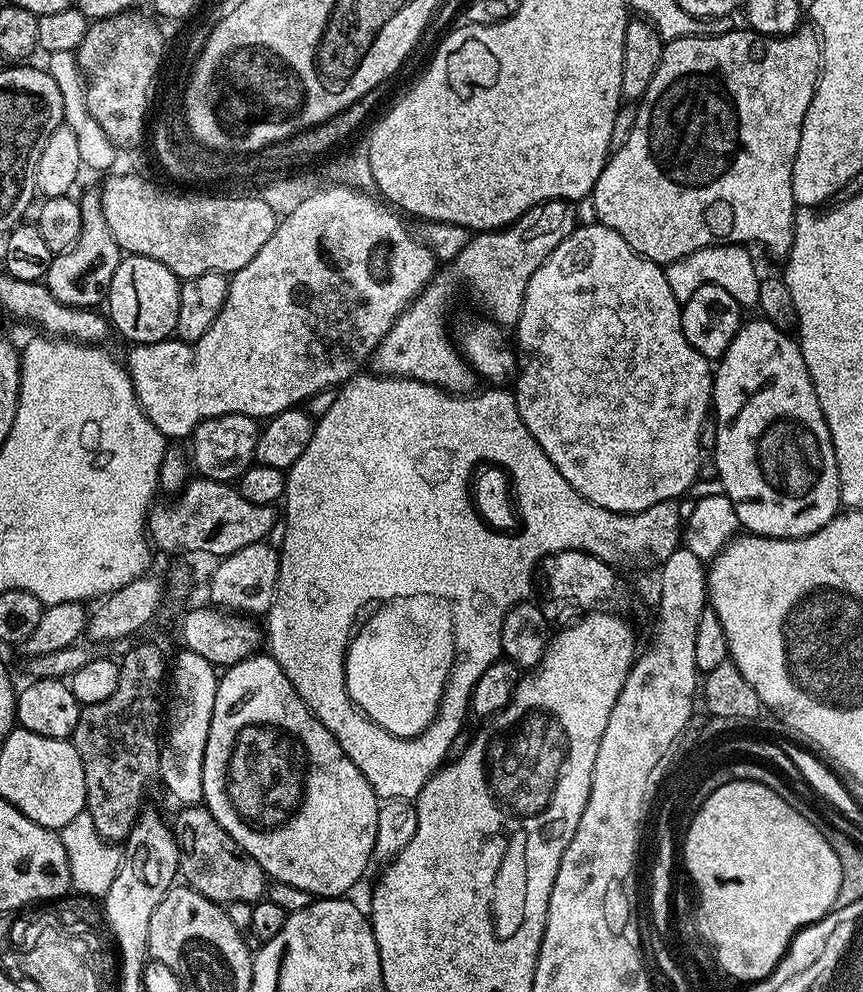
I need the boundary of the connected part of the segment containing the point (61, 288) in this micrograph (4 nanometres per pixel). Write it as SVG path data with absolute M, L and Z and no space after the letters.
M95 191L88 192L85 196L81 195L79 201L82 210L82 234L78 234L78 242L74 242L74 246L70 246L70 250L53 255L48 267L46 283L50 294L54 294L54 298L58 298L58 302L62 302L71 308L96 310L107 301L110 282L114 282L114 270L118 270L122 253L118 242L114 242L114 234L110 230L110 226L106 226L106 218L100 209L99 195Z

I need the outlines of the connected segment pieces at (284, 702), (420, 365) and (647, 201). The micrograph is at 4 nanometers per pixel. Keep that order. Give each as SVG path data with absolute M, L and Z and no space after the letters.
M253 654L242 662L227 665L217 682L217 698L214 699L213 718L210 720L209 738L206 740L205 764L202 766L203 807L214 814L218 826L222 826L222 830L226 830L226 834L230 834L234 842L238 842L241 850L250 854L250 858L254 858L258 866L262 866L265 877L281 884L298 886L298 890L306 890L314 898L343 897L363 878L368 864L373 863L372 851L378 834L378 810L381 801L374 794L370 782L362 778L362 770L358 770L358 766L354 766L354 762L346 758L342 746L334 742L334 734L330 734L330 730L326 730L326 726L322 726L322 722L318 722L316 715L308 709L306 702L302 702L298 690L294 690L282 666L278 666L271 654L260 655Z
M545 200L543 204L536 205L528 212L523 212L519 220L509 224L506 228L501 228L495 232L475 233L462 250L462 254L457 260L451 261L447 265L448 272L437 271L430 283L425 286L418 295L416 301L409 304L408 309L399 316L390 326L390 330L382 338L376 351L372 353L370 368L373 373L382 376L401 376L410 382L416 380L420 386L431 386L433 389L441 388L444 394L468 394L478 383L478 377L472 365L464 359L459 347L448 337L448 328L444 325L444 319L448 316L448 299L452 296L452 291L456 288L456 280L468 284L470 291L476 295L476 300L485 308L487 315L491 317L497 325L516 325L522 314L522 302L526 294L526 286L538 270L538 266L547 258L554 248L563 242L568 235L578 226L577 209L566 200Z
M801 26L788 36L761 36L751 30L733 30L721 36L690 35L678 37L665 43L664 53L660 59L658 71L646 90L643 100L639 101L637 117L630 138L620 150L614 152L604 165L598 182L595 183L590 199L595 206L599 223L614 231L635 250L650 262L667 266L675 260L681 260L709 245L739 244L741 246L761 245L769 256L787 257L794 242L796 229L797 202L792 189L792 167L798 154L798 142L802 138L802 122L806 118L806 110L810 110L810 102L816 93L816 83L820 80L822 63L822 45L819 35L811 27Z

